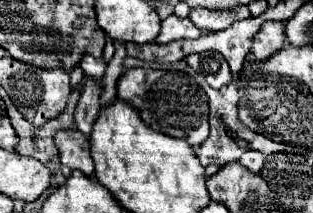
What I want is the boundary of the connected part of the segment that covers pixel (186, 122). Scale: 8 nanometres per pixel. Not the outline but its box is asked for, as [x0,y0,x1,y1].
[117,68,209,146]

